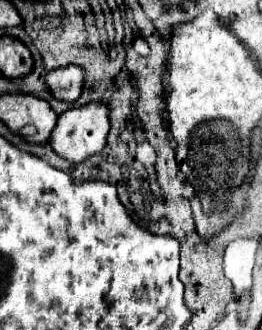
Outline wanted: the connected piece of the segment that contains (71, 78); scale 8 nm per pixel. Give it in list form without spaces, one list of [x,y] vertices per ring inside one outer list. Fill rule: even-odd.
[[[72,64],[50,70],[46,76],[46,86],[54,94],[54,98],[64,102],[76,102],[84,88],[84,68]]]

